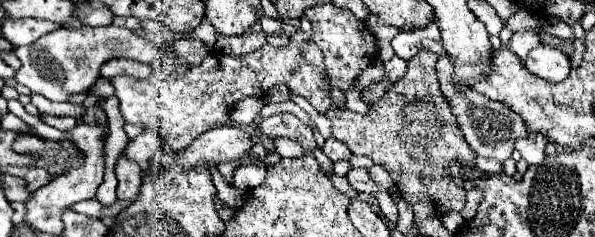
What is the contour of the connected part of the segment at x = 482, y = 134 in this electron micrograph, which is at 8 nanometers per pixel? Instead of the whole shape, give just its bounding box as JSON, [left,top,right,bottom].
[436,54,528,162]

